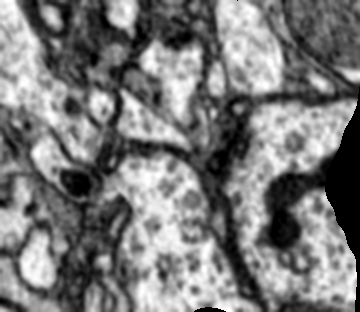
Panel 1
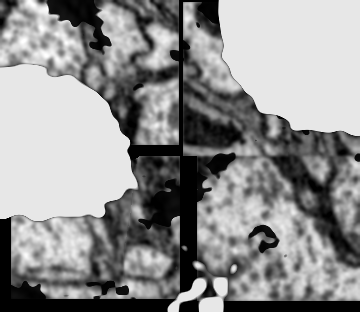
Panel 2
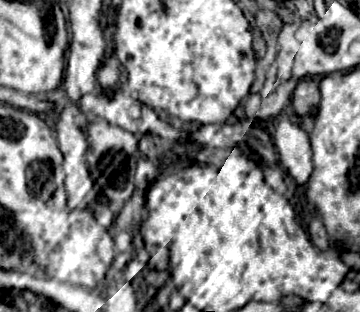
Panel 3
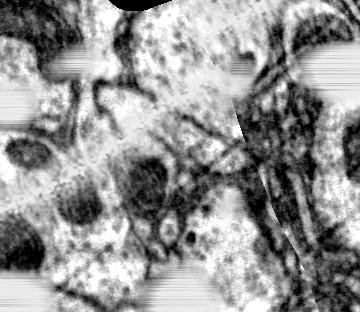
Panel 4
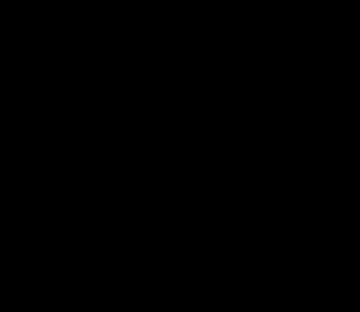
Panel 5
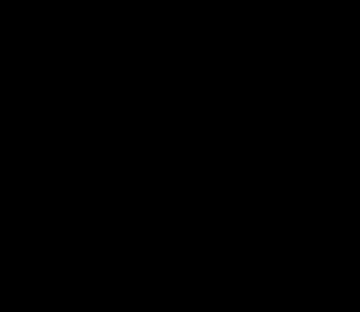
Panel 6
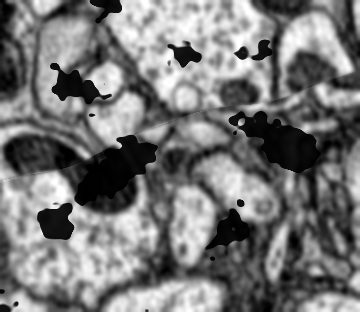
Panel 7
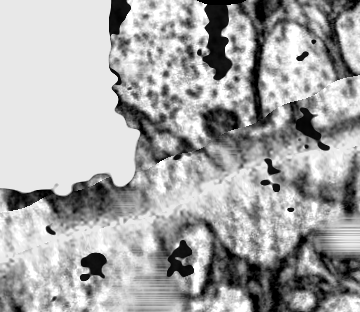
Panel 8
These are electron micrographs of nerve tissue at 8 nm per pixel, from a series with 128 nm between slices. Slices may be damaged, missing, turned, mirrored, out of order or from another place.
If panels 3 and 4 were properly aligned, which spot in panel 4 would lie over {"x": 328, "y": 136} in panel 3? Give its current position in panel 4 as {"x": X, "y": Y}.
{"x": 322, "y": 143}

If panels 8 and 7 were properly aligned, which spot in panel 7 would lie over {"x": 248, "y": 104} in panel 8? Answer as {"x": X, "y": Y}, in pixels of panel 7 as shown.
{"x": 270, "y": 81}

